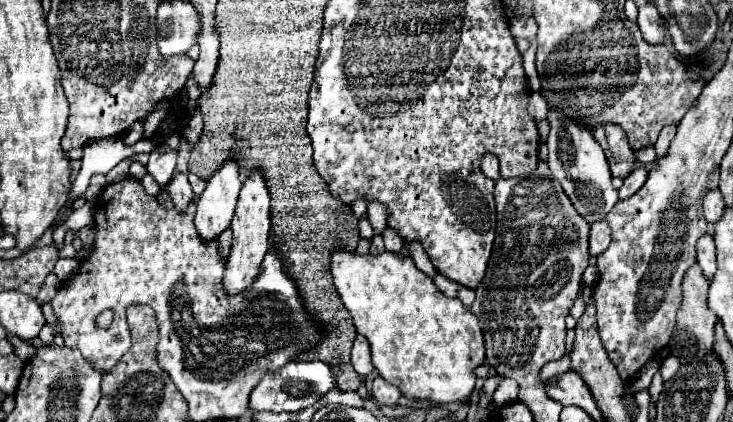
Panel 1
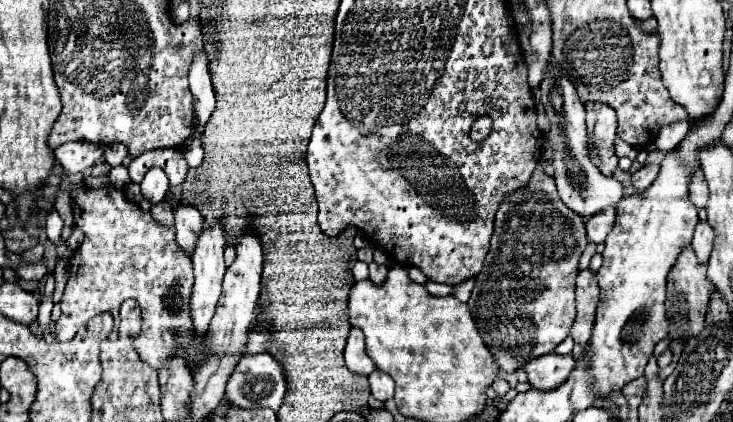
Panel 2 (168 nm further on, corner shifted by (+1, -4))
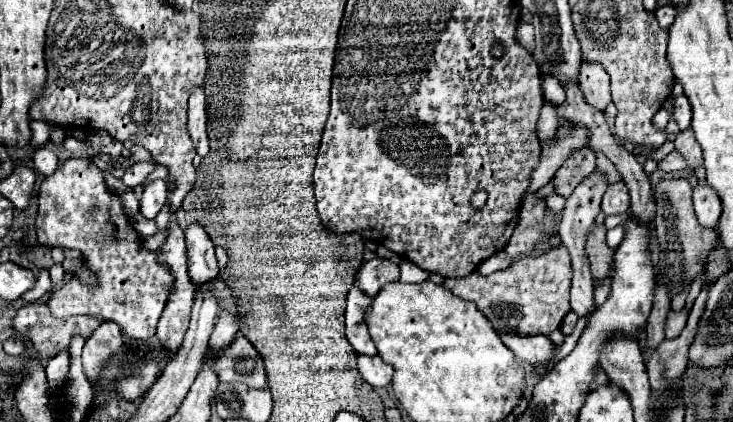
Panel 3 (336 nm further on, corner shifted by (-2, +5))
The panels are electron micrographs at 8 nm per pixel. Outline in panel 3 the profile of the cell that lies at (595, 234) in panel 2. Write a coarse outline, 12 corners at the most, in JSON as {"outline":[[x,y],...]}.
{"outline":[[615,181],[603,195],[601,211],[617,215],[629,211],[629,189]]}

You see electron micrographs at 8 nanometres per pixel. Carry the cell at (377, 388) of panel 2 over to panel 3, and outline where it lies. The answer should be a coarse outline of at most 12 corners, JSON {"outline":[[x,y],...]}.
{"outline":[[359,355],[357,369],[371,387],[387,387],[393,367],[379,355]]}

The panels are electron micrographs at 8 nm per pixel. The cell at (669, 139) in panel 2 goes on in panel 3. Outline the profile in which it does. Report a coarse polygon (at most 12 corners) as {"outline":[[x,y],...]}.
{"outline":[[677,95],[673,113],[679,129],[691,125],[691,105]]}

